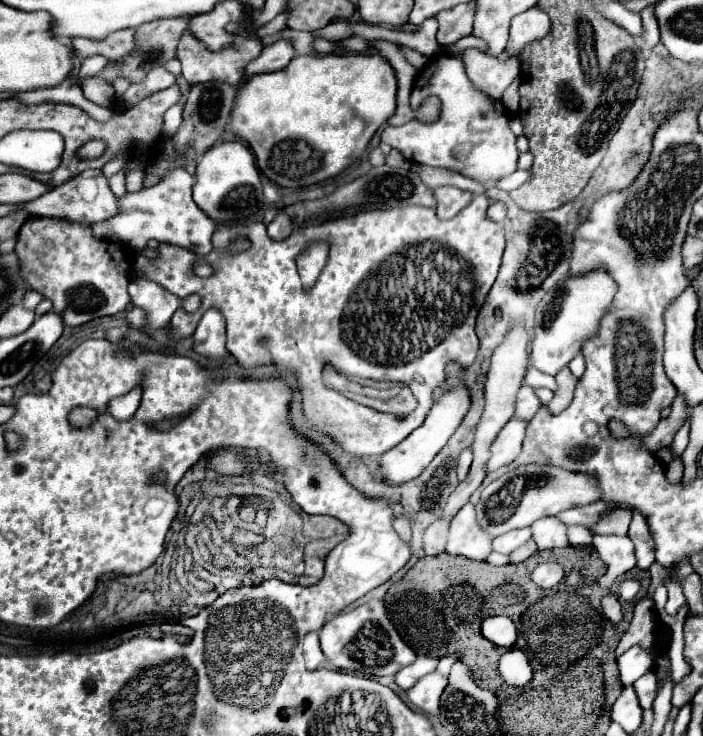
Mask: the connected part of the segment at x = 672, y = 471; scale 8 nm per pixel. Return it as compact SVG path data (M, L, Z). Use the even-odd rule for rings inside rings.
M677 458L666 465L666 476L670 483L678 483L683 476L683 462Z

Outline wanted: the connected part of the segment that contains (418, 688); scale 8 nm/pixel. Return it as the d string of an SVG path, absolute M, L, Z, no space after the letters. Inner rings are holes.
M439 673L425 675L419 683L415 683L409 691L407 697L409 701L427 717L437 717L439 715L439 697L447 685L447 679L441 677Z

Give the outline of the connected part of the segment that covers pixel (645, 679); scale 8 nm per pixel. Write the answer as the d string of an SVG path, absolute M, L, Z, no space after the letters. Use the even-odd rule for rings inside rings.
M645 673L643 677L639 677L635 683L633 683L633 689L635 689L635 695L637 695L637 701L639 705L643 707L643 711L651 709L653 705L653 699L657 695L657 681L655 681L655 673Z

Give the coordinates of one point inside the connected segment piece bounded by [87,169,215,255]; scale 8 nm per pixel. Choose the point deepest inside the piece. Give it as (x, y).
(166, 212)

